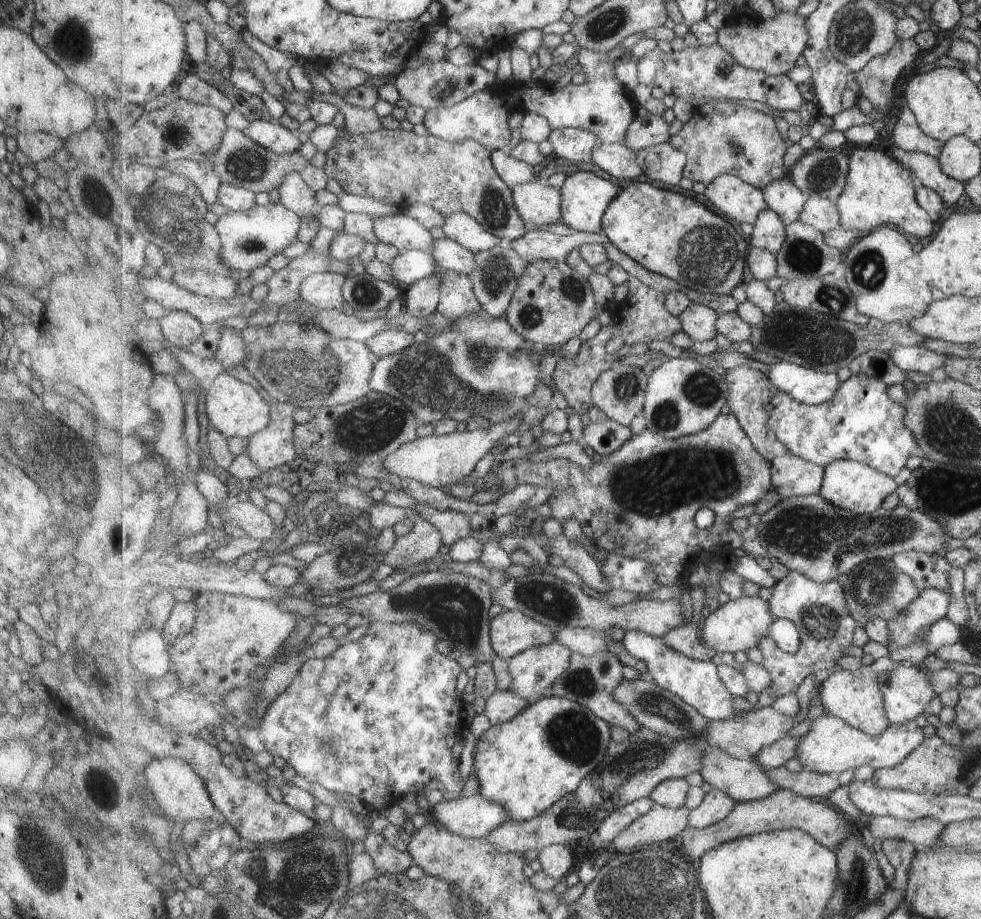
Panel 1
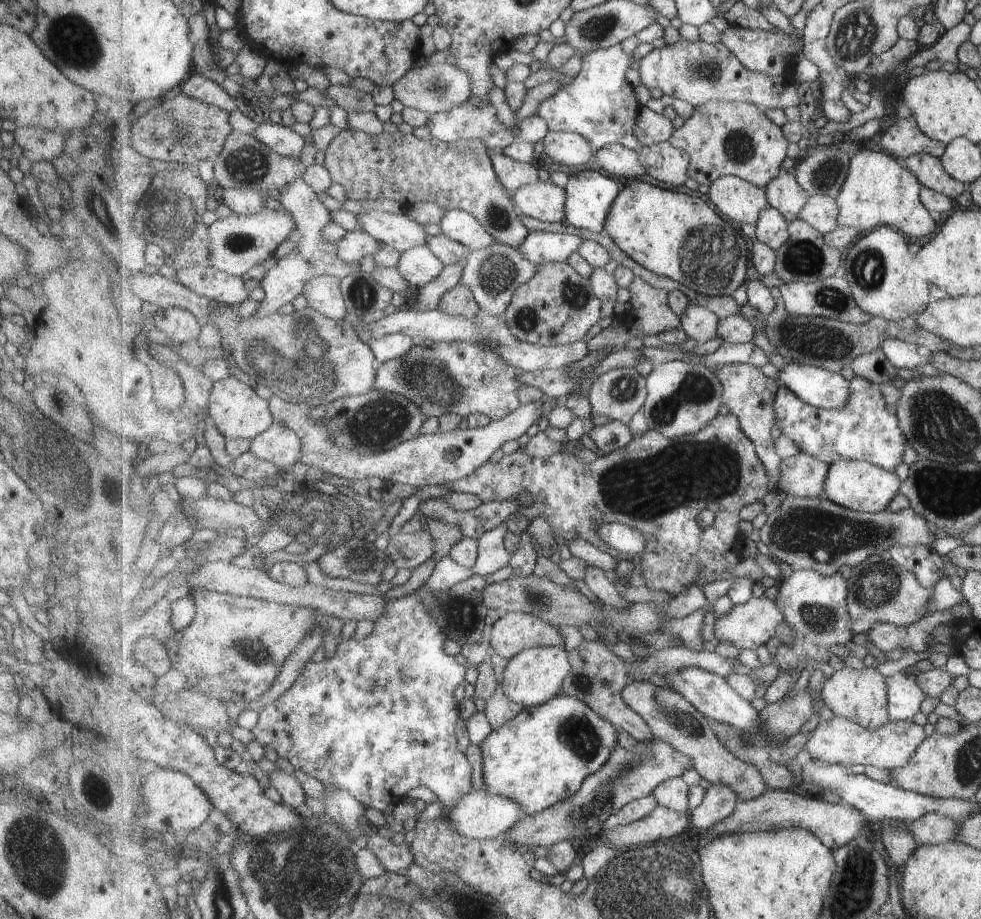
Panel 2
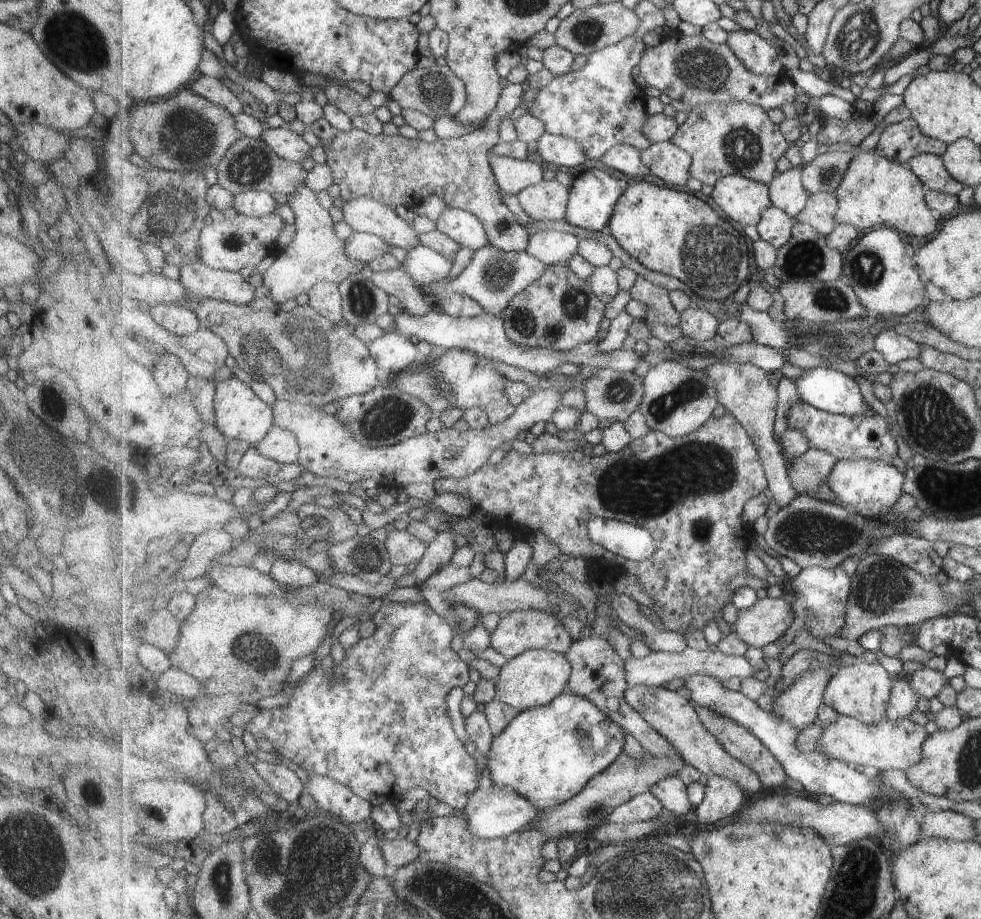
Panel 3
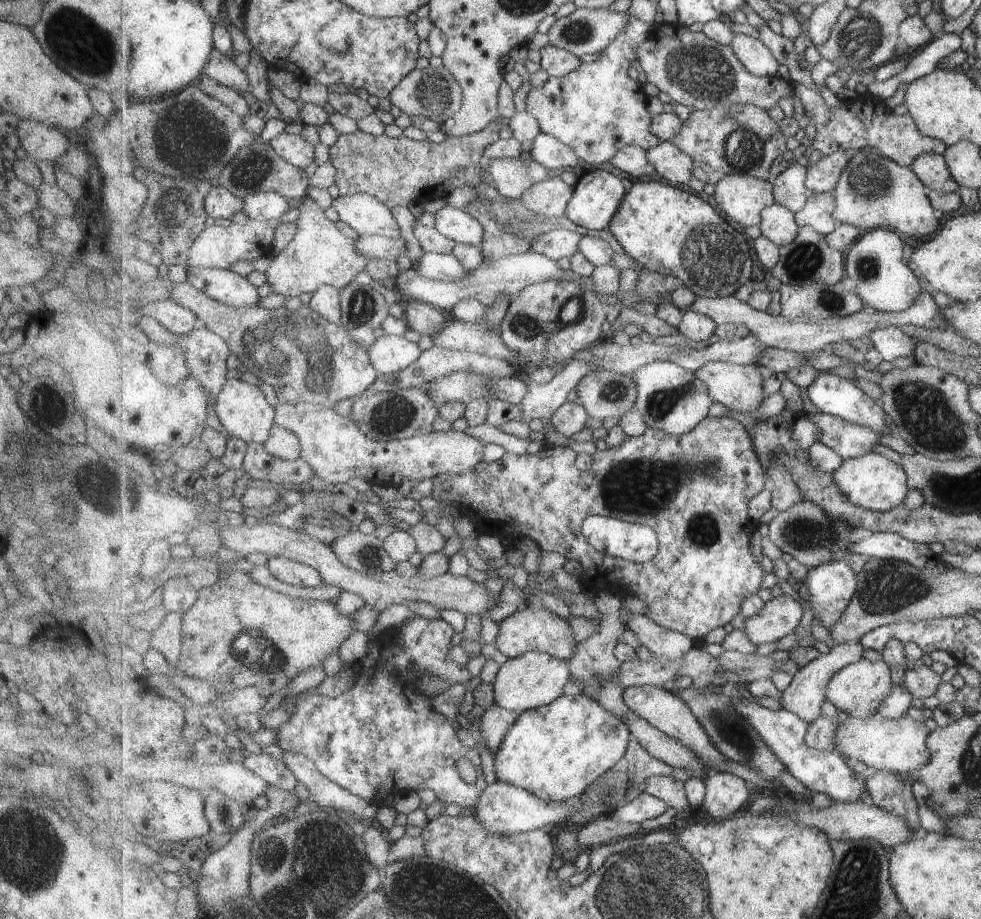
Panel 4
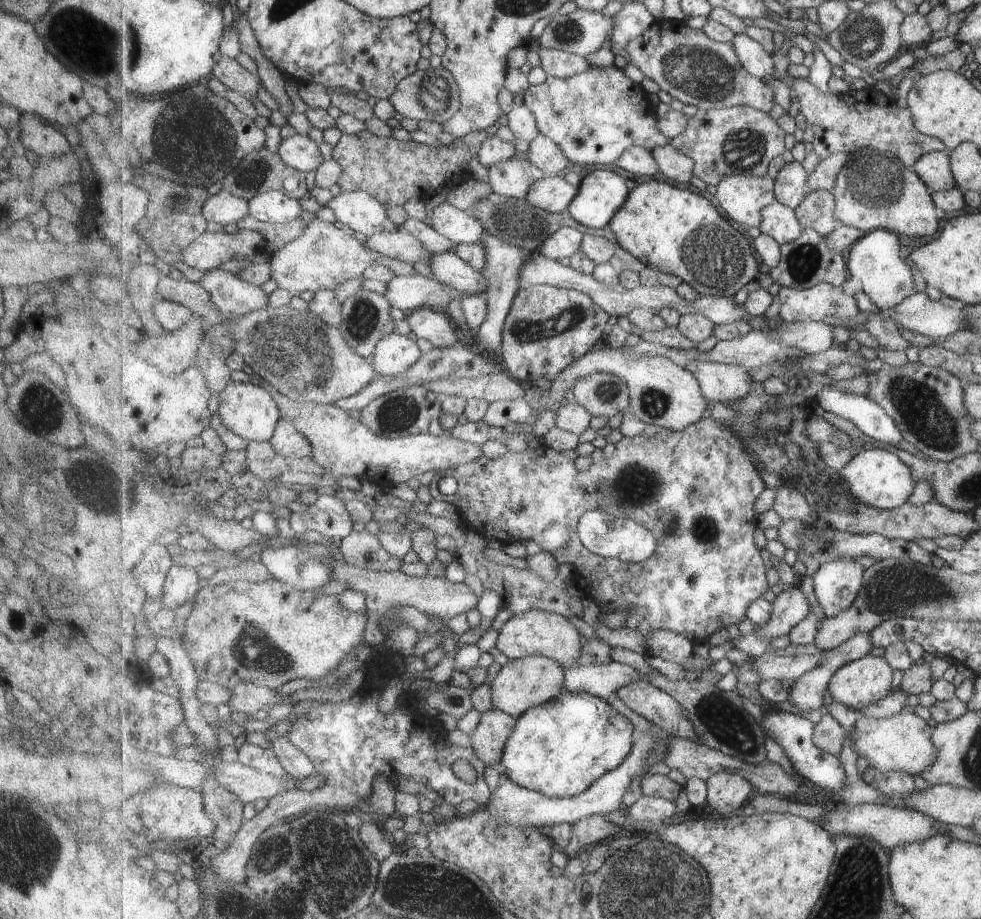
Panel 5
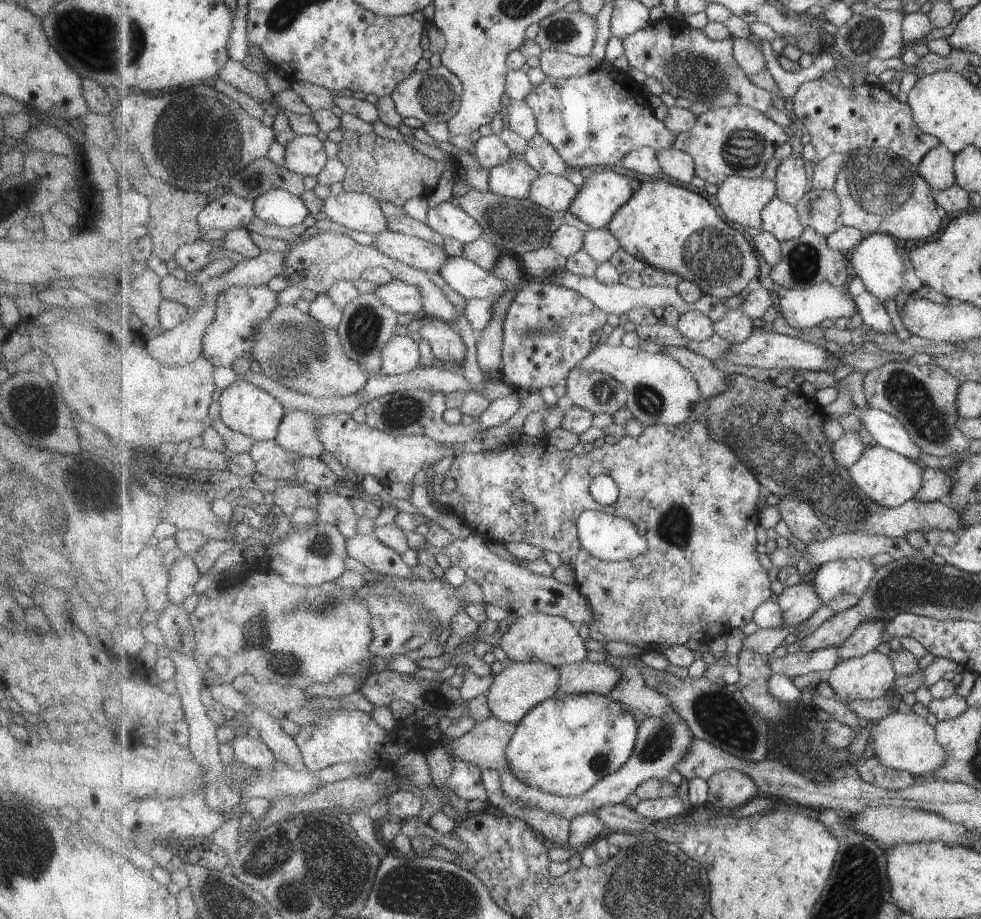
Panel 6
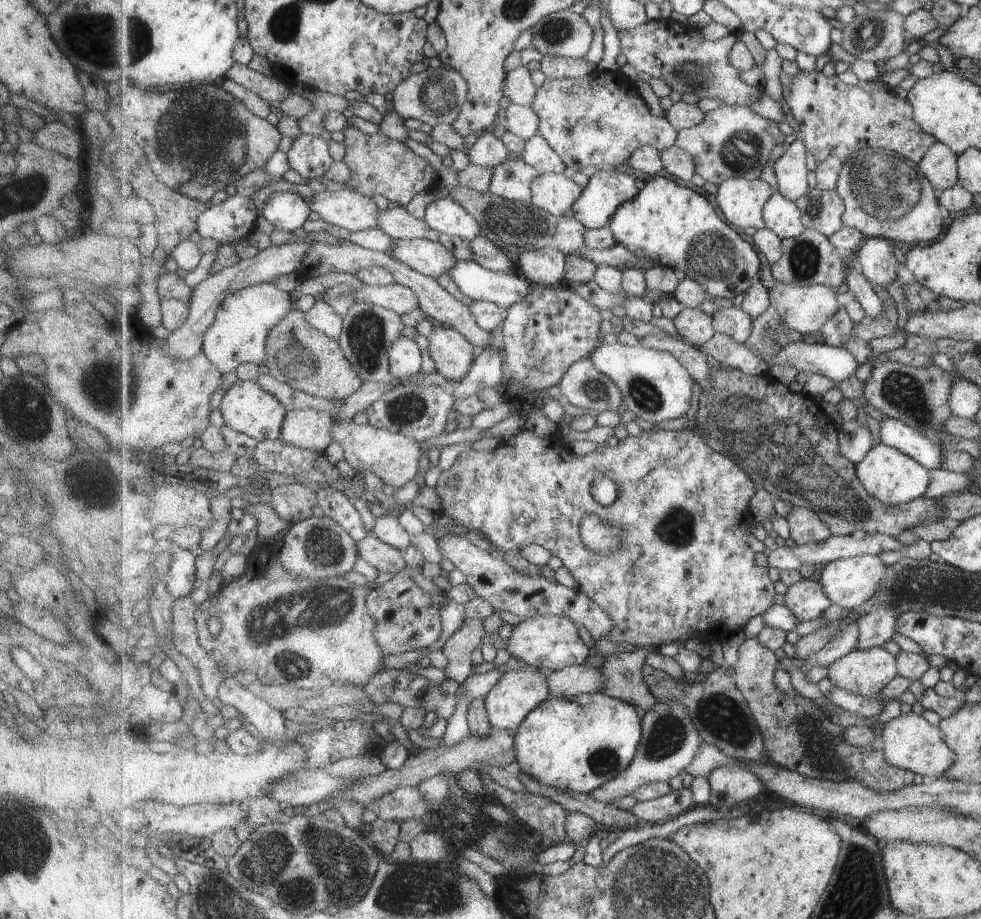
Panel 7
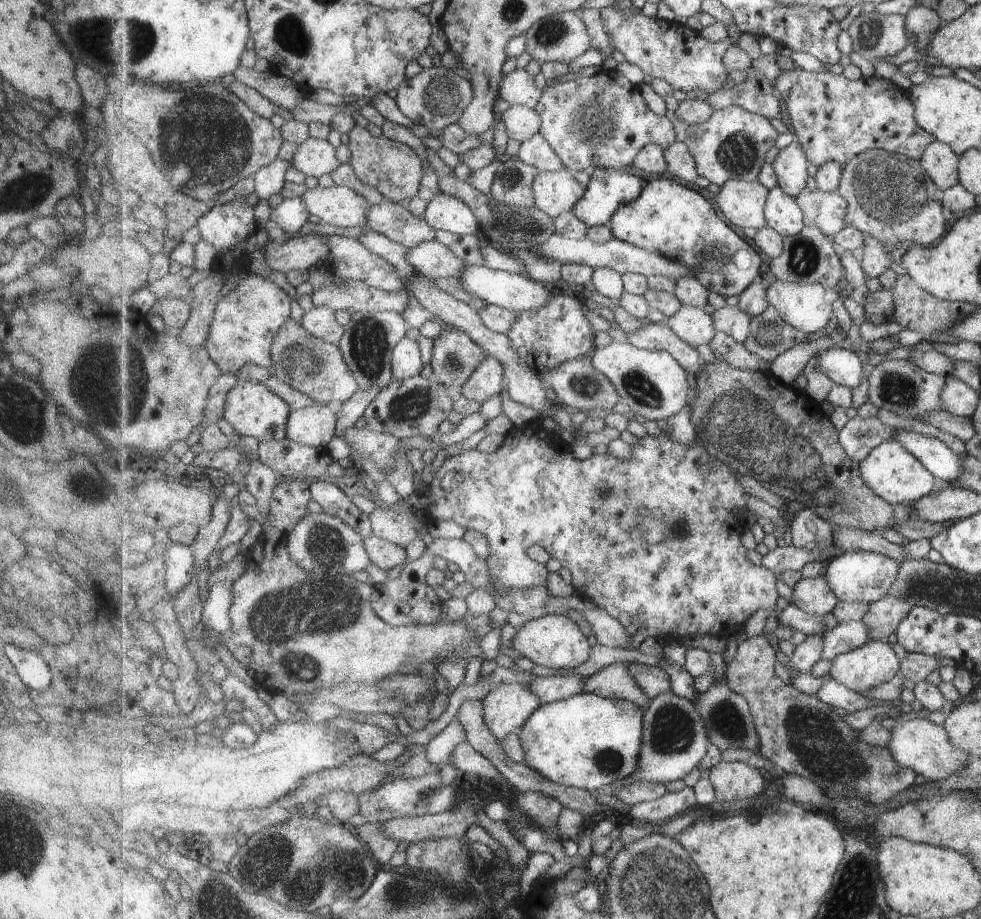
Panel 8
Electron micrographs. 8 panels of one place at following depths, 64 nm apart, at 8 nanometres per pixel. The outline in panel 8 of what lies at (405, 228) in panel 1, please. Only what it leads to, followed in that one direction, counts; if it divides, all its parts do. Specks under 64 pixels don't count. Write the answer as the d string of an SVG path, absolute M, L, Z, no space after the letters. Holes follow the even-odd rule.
M317 185L302 195L311 216L318 216L327 223L347 231L349 228L368 226L371 204L363 194L349 187Z

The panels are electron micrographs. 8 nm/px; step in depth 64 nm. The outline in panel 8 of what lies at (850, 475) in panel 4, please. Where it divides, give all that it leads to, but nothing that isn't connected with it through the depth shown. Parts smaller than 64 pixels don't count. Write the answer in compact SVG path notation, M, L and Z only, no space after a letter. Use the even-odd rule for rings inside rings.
M897 440L882 442L860 463L861 474L867 486L891 504L917 502L937 488L936 476Z

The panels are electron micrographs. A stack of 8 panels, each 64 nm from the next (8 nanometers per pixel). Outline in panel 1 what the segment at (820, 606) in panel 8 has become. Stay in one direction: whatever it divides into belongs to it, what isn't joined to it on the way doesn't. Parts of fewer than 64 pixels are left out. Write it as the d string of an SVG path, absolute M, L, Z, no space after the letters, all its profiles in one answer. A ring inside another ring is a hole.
M762 597L741 598L739 601L730 600L707 616L702 628L704 645L717 652L735 654L739 651L755 649L764 637L770 635L771 626L779 618L774 614L770 602Z

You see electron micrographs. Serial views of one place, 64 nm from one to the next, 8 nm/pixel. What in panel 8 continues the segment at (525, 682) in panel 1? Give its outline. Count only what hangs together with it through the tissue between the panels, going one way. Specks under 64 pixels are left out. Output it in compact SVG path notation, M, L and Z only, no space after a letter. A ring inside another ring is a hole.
M519 682L499 684L482 701L485 720L498 740L505 740L511 732L521 730L541 705L539 696L531 690L531 684Z

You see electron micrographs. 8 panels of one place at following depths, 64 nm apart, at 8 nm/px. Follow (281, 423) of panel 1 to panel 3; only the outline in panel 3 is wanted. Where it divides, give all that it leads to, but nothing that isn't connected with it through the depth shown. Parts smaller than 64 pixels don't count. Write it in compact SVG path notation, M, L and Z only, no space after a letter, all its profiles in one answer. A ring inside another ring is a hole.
M274 425L269 434L259 444L255 444L259 454L282 463L297 463L300 445L297 436L283 427Z

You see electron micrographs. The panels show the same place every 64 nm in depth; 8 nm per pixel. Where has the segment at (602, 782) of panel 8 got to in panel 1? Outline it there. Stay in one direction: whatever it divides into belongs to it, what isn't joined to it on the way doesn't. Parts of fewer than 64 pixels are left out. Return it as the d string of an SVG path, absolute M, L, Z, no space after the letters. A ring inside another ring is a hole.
M555 696L545 697L529 704L514 720L503 725L493 725L478 740L475 767L479 792L503 803L510 810L511 819L529 821L538 818L561 798L577 790L579 782L601 764L613 740L612 726L582 703Z

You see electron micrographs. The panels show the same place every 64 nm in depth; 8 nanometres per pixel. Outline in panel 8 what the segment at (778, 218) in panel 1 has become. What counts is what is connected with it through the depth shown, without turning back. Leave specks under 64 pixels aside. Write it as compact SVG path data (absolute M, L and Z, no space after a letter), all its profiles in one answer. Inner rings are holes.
M781 186L770 190L766 204L768 226L784 237L797 236L805 227L805 215L796 198Z

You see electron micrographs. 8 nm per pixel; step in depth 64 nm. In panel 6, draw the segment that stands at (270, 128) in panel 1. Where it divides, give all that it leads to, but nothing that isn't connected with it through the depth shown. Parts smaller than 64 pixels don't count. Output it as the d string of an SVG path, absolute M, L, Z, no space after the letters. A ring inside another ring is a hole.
M297 135L285 146L286 167L303 176L319 176L328 160L325 144L315 135Z

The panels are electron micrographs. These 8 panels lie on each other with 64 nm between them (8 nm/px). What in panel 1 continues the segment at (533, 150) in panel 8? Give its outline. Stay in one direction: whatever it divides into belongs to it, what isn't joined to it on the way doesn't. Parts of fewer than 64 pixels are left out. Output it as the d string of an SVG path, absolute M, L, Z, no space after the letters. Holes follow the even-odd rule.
M553 129L549 142L554 150L554 160L585 165L592 162L598 140L595 134L580 129Z

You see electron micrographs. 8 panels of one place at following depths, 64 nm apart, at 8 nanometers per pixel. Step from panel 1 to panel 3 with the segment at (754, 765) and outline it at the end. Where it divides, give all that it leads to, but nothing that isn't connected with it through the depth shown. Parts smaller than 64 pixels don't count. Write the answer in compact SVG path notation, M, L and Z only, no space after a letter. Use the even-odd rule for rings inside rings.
M639 684L631 686L625 692L625 700L637 711L643 715L643 718L655 729L661 736L667 738L667 742L677 750L683 759L696 768L706 777L721 776L737 782L746 796L757 794L763 790L763 782L759 775L751 766L743 764L735 756L731 756L723 744L719 742L715 734L711 734L709 729L703 724L695 706L680 690L671 691L661 686L647 686Z

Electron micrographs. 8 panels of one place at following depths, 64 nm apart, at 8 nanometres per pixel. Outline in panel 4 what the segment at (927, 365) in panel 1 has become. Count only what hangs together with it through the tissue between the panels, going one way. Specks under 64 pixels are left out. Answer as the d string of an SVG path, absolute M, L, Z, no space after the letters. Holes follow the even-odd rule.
M887 327L875 330L871 334L871 342L883 356L884 360L891 361L895 358L914 356L918 340L908 336L901 327Z

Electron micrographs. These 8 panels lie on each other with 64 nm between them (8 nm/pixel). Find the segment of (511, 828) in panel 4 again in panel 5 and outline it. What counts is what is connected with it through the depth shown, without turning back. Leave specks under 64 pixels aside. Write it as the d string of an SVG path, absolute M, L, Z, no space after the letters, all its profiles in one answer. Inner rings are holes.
M653 725L651 730L647 732L640 732L636 735L634 748L631 751L626 761L617 769L605 774L594 782L589 790L581 793L576 797L555 797L549 798L542 792L535 792L528 788L519 786L517 782L513 782L507 774L502 772L500 774L499 786L491 796L491 800L487 805L483 806L489 814L493 814L493 818L497 818L499 822L507 822L511 826L531 826L531 828L540 828L542 830L549 829L550 826L557 826L557 824L570 824L587 818L593 815L606 815L610 812L617 812L623 808L623 796L627 794L629 786L633 784L635 778L641 778L645 774L649 774L651 768L659 766L665 762L667 754L669 754L669 746L665 744L665 738L678 738L677 734L665 732L661 726Z

